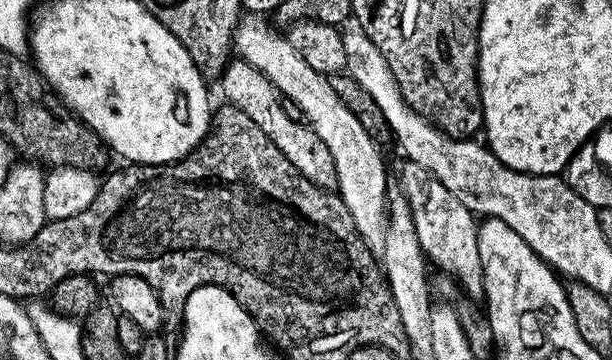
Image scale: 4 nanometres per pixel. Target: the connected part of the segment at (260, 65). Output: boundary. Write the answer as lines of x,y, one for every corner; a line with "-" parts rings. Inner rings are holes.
241,17
234,35
235,53
243,61
261,70
285,99
298,104
304,113
303,121
314,132
318,132
318,136
322,136
326,148
330,148
330,156
334,156
335,189
346,204
364,243
372,249
373,254
380,256
383,254
383,245
386,244
390,194
388,170
380,155
381,147
368,135
366,128
358,124
358,116
350,112
338,92
330,88
328,78
314,72
314,68
310,68
310,64
306,64
306,60
302,60
302,56
294,52
287,37
275,25
268,26
264,18
267,17

